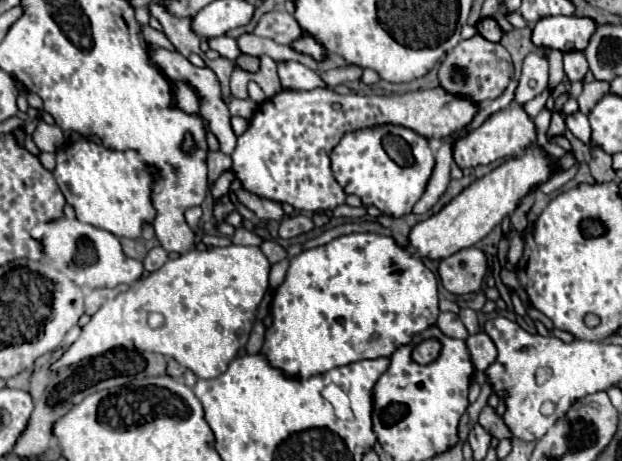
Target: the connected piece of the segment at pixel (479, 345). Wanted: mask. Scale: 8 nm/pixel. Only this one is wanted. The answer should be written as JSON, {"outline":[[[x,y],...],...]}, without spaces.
{"outline":[[[477,332],[477,334],[469,336],[465,342],[467,342],[469,352],[473,350],[471,362],[477,370],[487,370],[497,360],[497,348],[485,332]]]}

